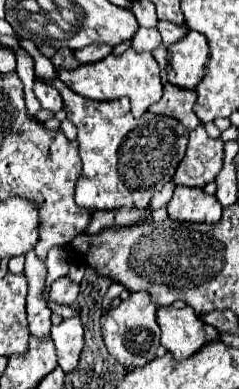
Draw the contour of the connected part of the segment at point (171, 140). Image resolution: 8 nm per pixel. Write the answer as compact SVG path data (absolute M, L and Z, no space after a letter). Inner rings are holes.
M47 79L47 83L61 93L67 119L73 121L79 131L77 143L83 171L77 181L75 201L89 209L145 209L153 193L161 191L179 167L187 147L187 129L177 119L165 115L145 113L143 117L133 117L129 99L125 97L93 101L69 91L59 79Z

